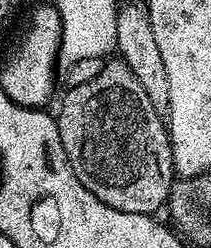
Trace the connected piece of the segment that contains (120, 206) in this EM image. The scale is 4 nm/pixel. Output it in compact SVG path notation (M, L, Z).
M108 60L94 80L65 91L64 99L60 102L60 114L55 115L58 136L62 140L66 160L84 189L94 192L102 204L118 212L152 216L157 213L155 210L163 211L174 181L172 140L168 137L168 128L161 111L150 104L150 96L146 96L142 84L138 84L138 76L130 72L125 62Z

